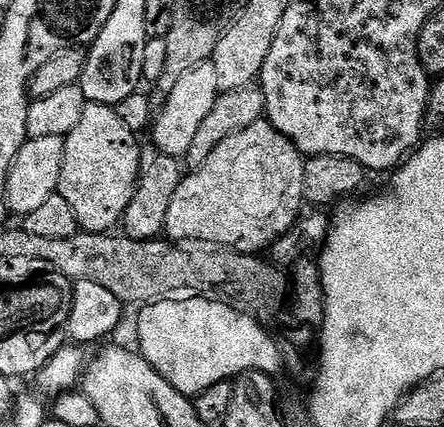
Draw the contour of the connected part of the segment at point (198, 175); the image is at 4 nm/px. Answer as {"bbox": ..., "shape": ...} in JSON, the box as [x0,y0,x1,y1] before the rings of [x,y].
{"bbox":[163,120,306,252],"shape":[[[262,120],[251,124],[243,132],[235,132],[235,136],[227,136],[227,140],[223,140],[223,144],[219,144],[219,148],[215,148],[215,152],[211,152],[211,156],[207,156],[207,160],[203,160],[203,164],[190,169],[182,177],[179,188],[175,188],[175,196],[171,200],[171,208],[167,208],[167,220],[163,231],[164,237],[174,244],[208,244],[213,248],[236,248],[242,252],[261,252],[264,246],[271,245],[273,241],[274,245],[274,243],[286,237],[292,231],[289,229],[293,225],[293,229],[298,225],[299,219],[302,217],[301,206],[304,207],[306,205],[305,193],[303,192],[304,167],[305,158],[303,155],[270,122]]]}

